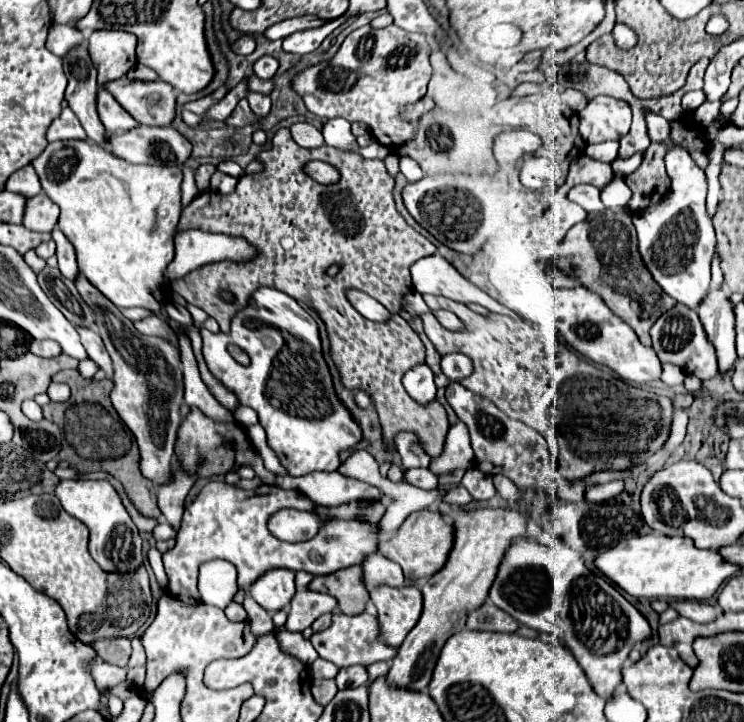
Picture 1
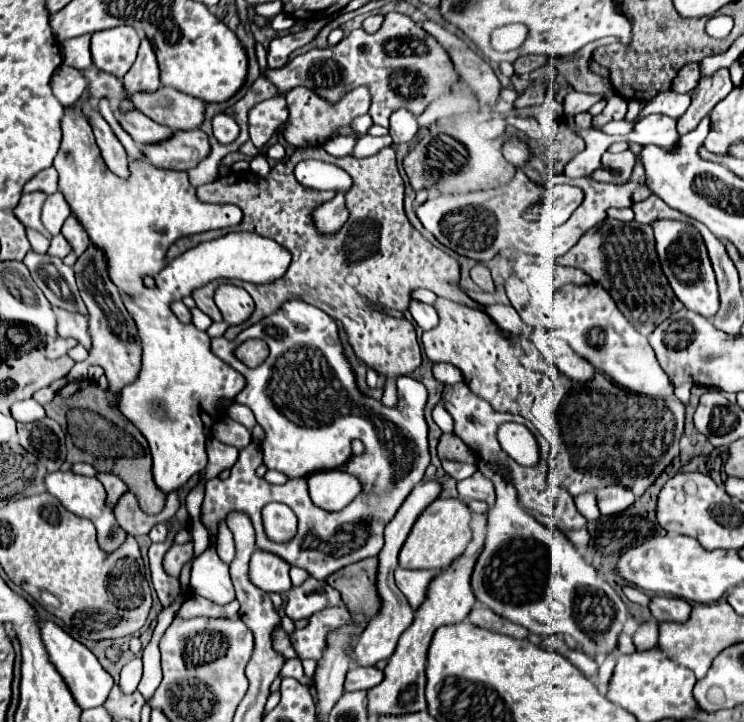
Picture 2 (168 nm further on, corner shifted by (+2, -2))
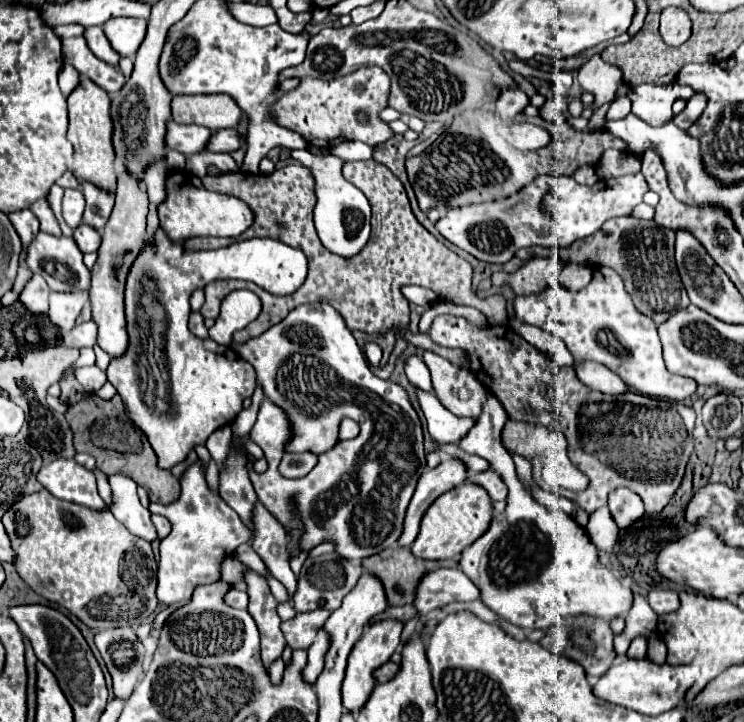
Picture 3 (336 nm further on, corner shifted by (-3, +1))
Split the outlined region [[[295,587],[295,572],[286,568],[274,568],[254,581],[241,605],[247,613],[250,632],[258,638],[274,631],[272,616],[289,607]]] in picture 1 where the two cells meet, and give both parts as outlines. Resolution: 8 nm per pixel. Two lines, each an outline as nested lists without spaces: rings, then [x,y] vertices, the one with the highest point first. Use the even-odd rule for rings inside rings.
[[[274,568],[254,581],[248,593],[263,609],[275,614],[289,607],[296,590],[295,572],[286,568]]]
[[[248,593],[244,597],[244,603],[241,604],[247,613],[247,622],[250,626],[250,632],[258,638],[263,637],[263,634],[274,631],[274,623],[270,612],[263,609],[254,598]]]

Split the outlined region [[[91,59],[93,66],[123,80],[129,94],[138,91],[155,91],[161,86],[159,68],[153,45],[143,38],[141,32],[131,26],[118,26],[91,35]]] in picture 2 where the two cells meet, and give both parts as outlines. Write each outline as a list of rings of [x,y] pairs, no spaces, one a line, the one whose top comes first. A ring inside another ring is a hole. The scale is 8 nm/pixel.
[[[118,26],[91,35],[91,59],[93,66],[123,80],[135,63],[143,36],[131,26]]]
[[[142,39],[135,63],[124,75],[123,82],[129,94],[138,91],[155,91],[161,86],[156,55],[148,39]]]

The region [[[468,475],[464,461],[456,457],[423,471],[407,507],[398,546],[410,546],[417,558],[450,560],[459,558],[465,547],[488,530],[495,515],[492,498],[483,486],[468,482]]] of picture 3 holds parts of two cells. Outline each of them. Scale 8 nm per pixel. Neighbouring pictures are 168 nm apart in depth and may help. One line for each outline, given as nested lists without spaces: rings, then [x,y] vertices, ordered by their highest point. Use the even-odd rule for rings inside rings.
[[[456,457],[445,458],[435,468],[423,471],[417,481],[415,493],[411,497],[404,519],[404,527],[401,537],[398,539],[398,546],[413,545],[420,530],[420,522],[429,506],[445,494],[448,490],[466,482],[468,469],[464,461]]]
[[[463,482],[441,494],[425,511],[420,530],[413,545],[414,556],[425,560],[450,560],[459,558],[464,548],[473,544],[488,530],[494,517],[494,506],[489,493],[480,484]]]

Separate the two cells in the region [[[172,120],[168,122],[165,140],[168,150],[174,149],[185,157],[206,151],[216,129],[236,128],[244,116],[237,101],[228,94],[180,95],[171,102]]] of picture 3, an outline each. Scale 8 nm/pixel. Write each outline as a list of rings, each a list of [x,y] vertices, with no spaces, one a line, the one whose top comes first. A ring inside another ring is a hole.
[[[228,94],[180,95],[171,102],[172,119],[183,125],[201,125],[210,129],[236,128],[244,116],[237,101]]]
[[[172,119],[168,122],[165,140],[168,150],[174,149],[189,157],[206,151],[213,135],[216,135],[214,129],[201,125],[183,125]]]

